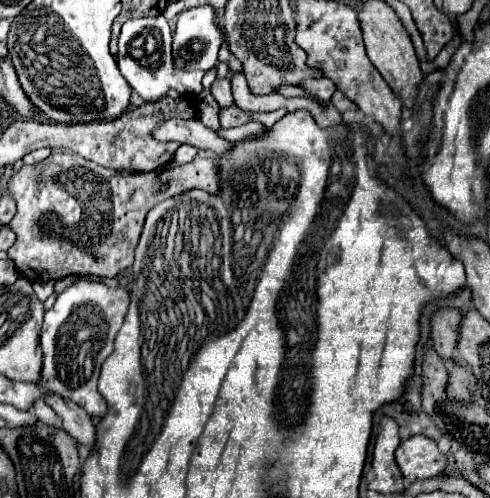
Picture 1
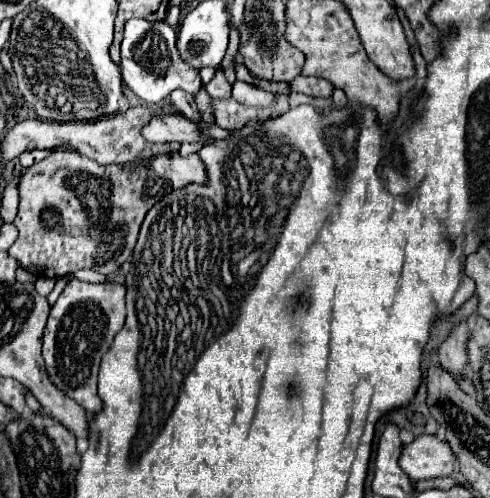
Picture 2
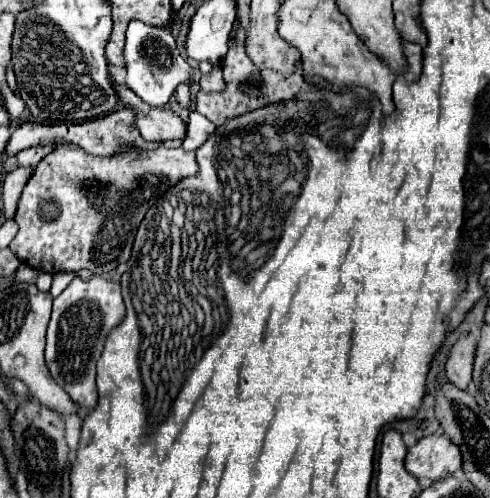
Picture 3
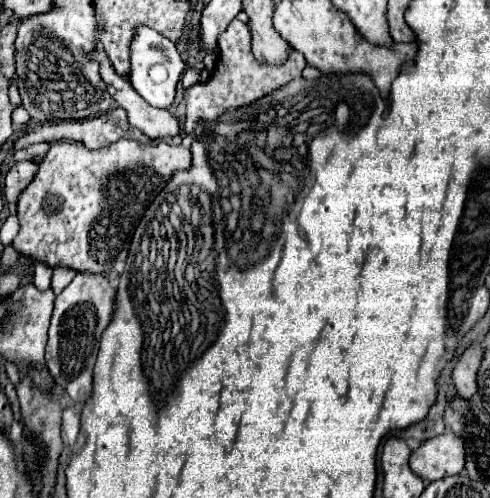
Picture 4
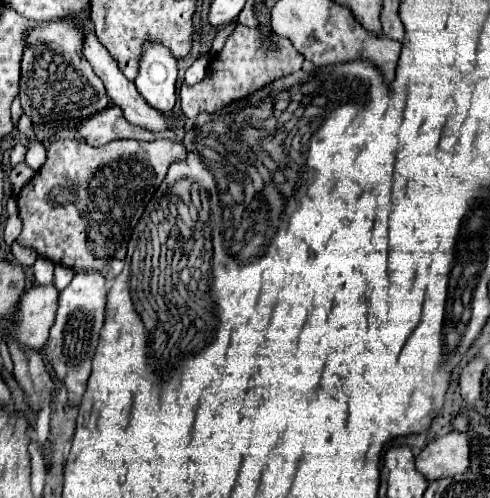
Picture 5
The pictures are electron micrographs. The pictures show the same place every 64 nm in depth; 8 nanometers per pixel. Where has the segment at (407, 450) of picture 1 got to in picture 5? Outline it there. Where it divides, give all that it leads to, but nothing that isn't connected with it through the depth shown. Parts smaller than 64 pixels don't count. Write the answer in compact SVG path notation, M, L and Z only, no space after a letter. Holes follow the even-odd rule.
M448 432L426 444L414 458L414 464L416 470L426 476L426 480L440 480L462 474L470 464L468 438L460 432Z

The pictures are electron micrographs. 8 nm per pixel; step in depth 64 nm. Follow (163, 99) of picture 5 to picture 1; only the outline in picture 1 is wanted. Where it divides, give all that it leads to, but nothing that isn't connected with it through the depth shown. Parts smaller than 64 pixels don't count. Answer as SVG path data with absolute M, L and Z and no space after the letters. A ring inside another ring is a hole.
M158 14L156 18L138 18L128 20L122 26L120 40L118 40L118 56L116 56L118 68L126 82L132 86L134 92L138 92L146 102L154 102L160 96L166 96L170 88L178 90L180 94L200 94L200 82L204 72L178 72L172 64L172 32L164 18L164 14Z

